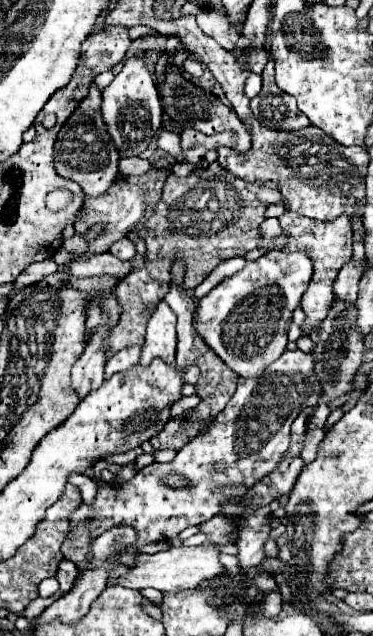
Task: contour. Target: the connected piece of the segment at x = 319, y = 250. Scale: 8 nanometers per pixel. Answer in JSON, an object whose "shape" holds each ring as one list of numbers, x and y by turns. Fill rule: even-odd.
{"shape":[[286,210,278,220,280,220,284,232,288,234,288,244,284,246,284,250,286,252,292,252,292,250,306,252,310,256,312,264,314,264,314,274,312,274,310,286,302,296,302,310,306,314,302,334,308,336,310,332,320,330,320,324,326,318,326,314,328,314,328,310,330,310,330,306,334,302,332,284,336,280,336,274,344,266,344,262,348,262,352,258,352,226,350,226,350,218,338,218,336,222,319,222,298,212]]}

